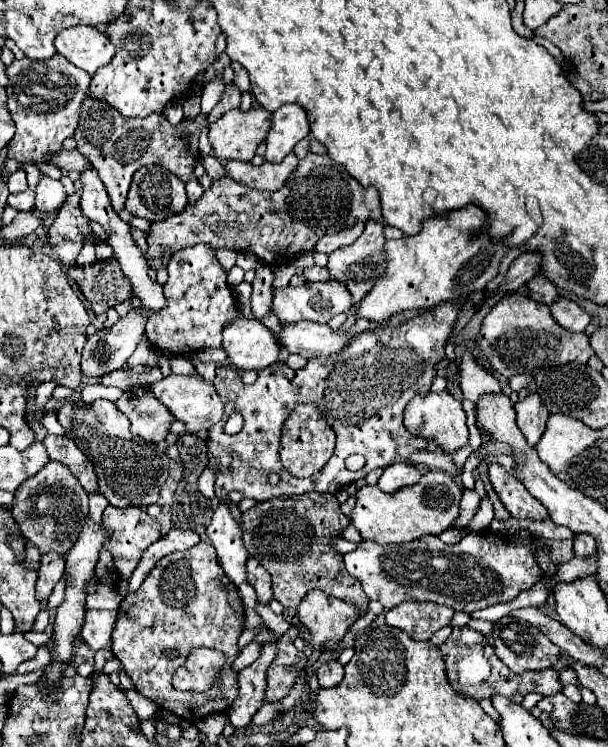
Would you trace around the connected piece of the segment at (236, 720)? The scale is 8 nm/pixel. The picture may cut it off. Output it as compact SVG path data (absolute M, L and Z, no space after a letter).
M264 645L264 651L260 653L260 659L252 663L252 667L246 667L238 675L238 687L240 693L236 697L236 703L228 709L228 719L236 729L242 729L250 723L254 713L264 705L264 687L266 687L266 671L276 655L276 645Z

